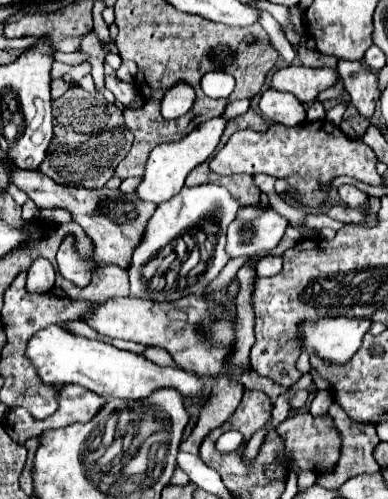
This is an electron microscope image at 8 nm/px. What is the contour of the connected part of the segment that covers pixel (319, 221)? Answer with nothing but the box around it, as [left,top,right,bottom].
[304,214,345,231]

